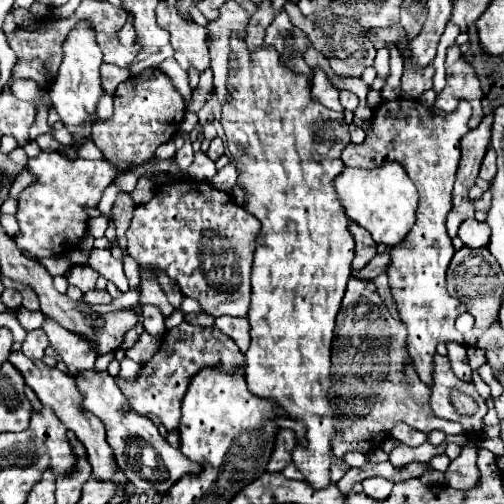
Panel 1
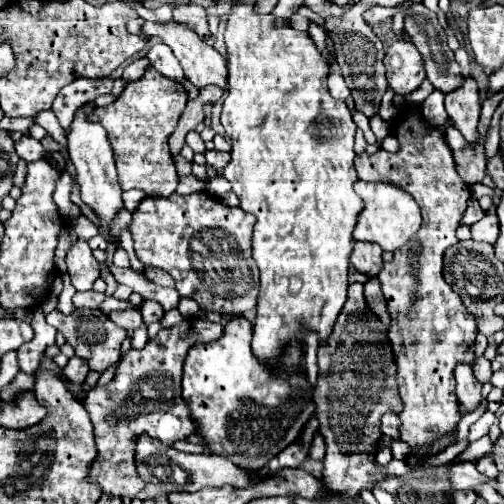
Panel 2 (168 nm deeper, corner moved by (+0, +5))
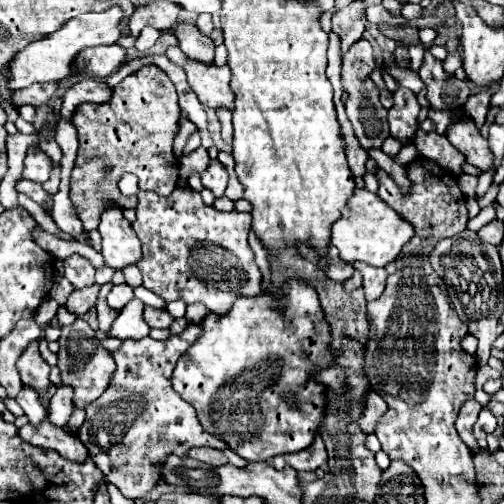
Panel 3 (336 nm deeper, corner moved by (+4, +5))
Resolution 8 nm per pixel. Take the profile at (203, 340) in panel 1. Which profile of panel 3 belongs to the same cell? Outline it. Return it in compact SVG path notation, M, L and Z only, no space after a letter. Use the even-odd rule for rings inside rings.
M190 324L182 334L170 336L166 340L154 340L150 336L134 342L124 340L122 348L112 352L116 360L116 372L104 394L92 402L86 410L86 420L78 432L84 432L88 440L88 450L98 468L106 474L106 480L120 488L126 498L144 498L158 482L160 466L168 454L186 456L188 448L212 446L218 450L228 448L228 444L212 434L208 434L198 418L196 410L184 402L172 388L172 370L178 358L196 342L202 334L202 326ZM96 432L124 432L122 442L108 442L108 450L100 450L100 440L96 446Z

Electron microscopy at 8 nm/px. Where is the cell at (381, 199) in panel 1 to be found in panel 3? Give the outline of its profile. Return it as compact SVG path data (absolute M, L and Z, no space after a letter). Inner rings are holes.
M366 188L354 190L354 196L348 200L342 220L332 224L332 244L340 250L340 258L348 264L362 260L370 266L386 266L398 256L400 248L412 236L414 236L414 226L408 220L400 218L396 210L388 208L388 204L380 200L378 194Z

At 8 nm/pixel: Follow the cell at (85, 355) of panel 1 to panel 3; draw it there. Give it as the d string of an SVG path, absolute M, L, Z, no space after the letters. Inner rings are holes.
M58 386L50 400L48 420L56 426L64 426L72 414L72 386Z

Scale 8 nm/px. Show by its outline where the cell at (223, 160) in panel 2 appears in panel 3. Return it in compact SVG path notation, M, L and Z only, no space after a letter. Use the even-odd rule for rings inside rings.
M210 160L208 168L202 172L202 184L206 188L210 188L216 198L220 198L224 194L224 190L226 190L226 184L228 184L226 166L220 164L218 160Z

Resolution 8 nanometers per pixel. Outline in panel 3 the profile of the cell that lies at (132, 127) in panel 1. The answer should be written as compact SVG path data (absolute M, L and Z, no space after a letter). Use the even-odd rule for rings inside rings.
M144 66L124 78L116 88L110 104L80 104L72 116L78 130L78 158L72 170L70 200L84 230L96 230L104 200L114 200L122 208L134 208L138 198L124 196L118 190L118 180L124 172L134 172L140 180L140 190L160 196L172 194L178 174L178 160L172 152L172 140L178 130L180 106L172 80L158 66ZM104 168L110 172L104 174Z

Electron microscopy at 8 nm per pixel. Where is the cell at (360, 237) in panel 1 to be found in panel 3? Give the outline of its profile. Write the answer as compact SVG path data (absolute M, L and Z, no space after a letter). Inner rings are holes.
M354 262L354 268L362 274L364 278L364 292L366 292L366 300L376 300L382 290L384 290L384 284L386 284L386 270L384 268L374 268L374 266L368 266L364 262Z

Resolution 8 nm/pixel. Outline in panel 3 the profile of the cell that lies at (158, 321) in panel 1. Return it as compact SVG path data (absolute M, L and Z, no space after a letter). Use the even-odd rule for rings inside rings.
M144 308L144 320L148 322L150 328L168 328L170 322L174 320L164 308L158 310L158 308Z

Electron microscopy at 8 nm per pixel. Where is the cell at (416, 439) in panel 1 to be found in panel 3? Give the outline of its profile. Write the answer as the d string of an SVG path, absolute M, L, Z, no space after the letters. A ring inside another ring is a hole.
M370 392L368 394L368 398L366 398L366 412L364 412L364 416L362 416L362 430L366 430L366 434L370 434L370 432L374 432L374 428L376 428L376 422L382 418L382 414L388 410L386 408L388 404L378 396L378 394L374 394L374 392Z

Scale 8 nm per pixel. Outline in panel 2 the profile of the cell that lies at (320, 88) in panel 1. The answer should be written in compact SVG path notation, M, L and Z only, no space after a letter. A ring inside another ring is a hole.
M310 20L310 28L308 28L308 32L310 32L312 40L316 42L316 46L322 50L322 54L330 60L332 56L328 54L328 48L326 48L326 32L324 32L324 28L320 28L316 22L312 22L312 20Z

